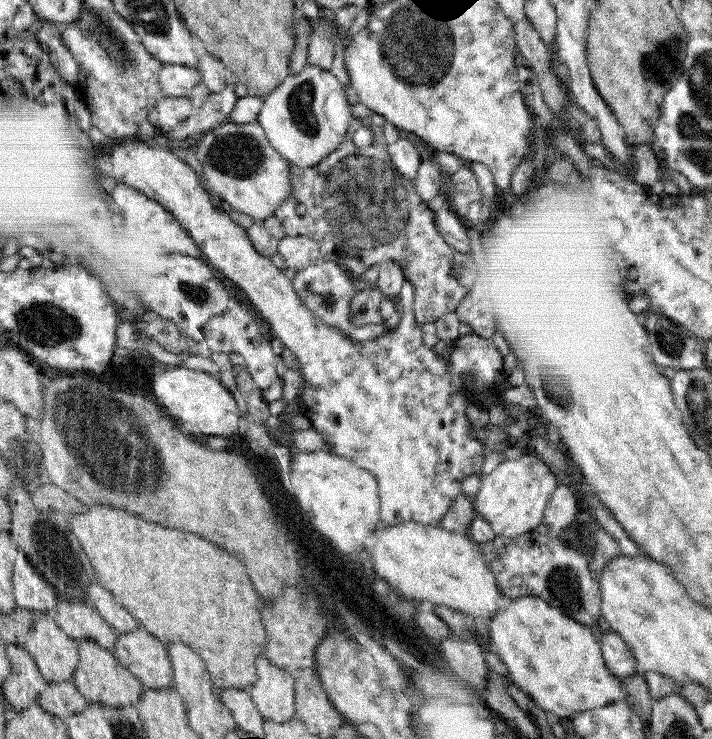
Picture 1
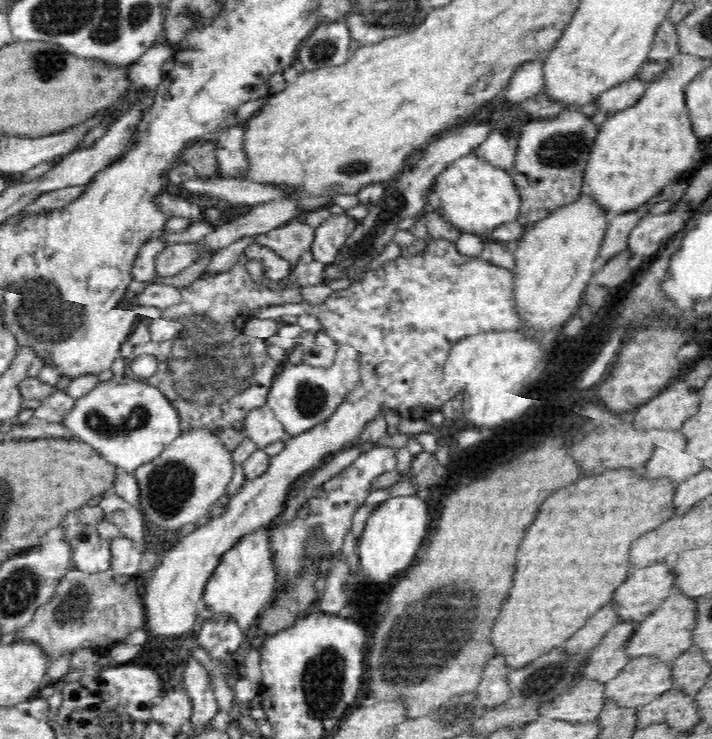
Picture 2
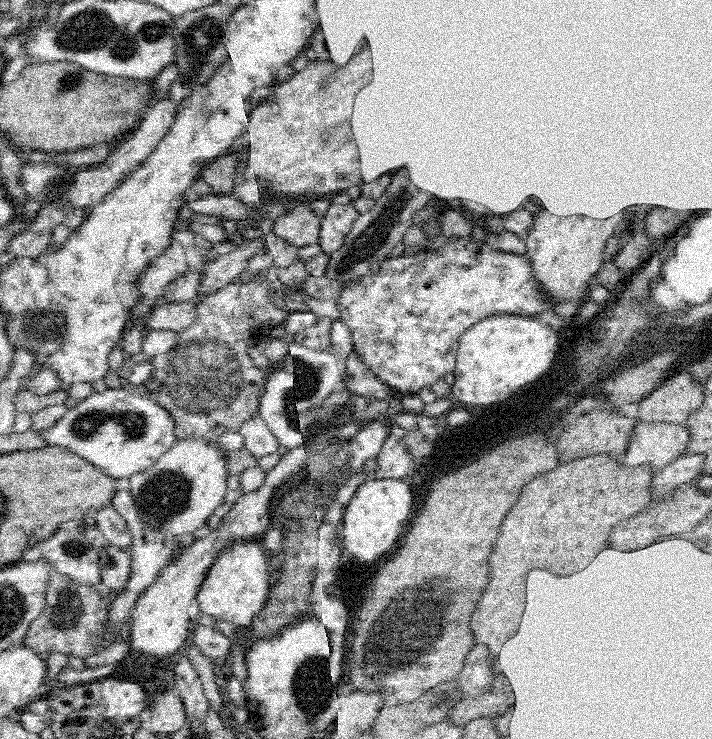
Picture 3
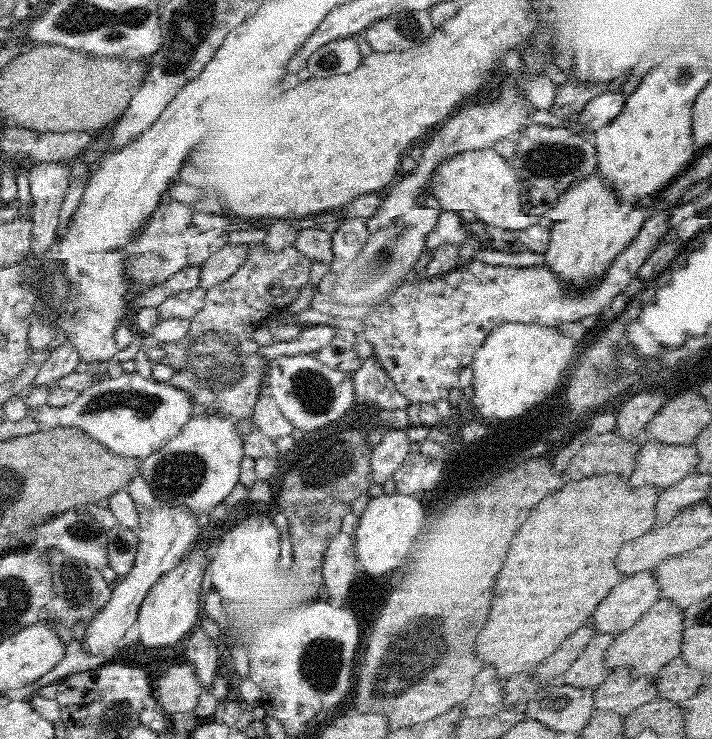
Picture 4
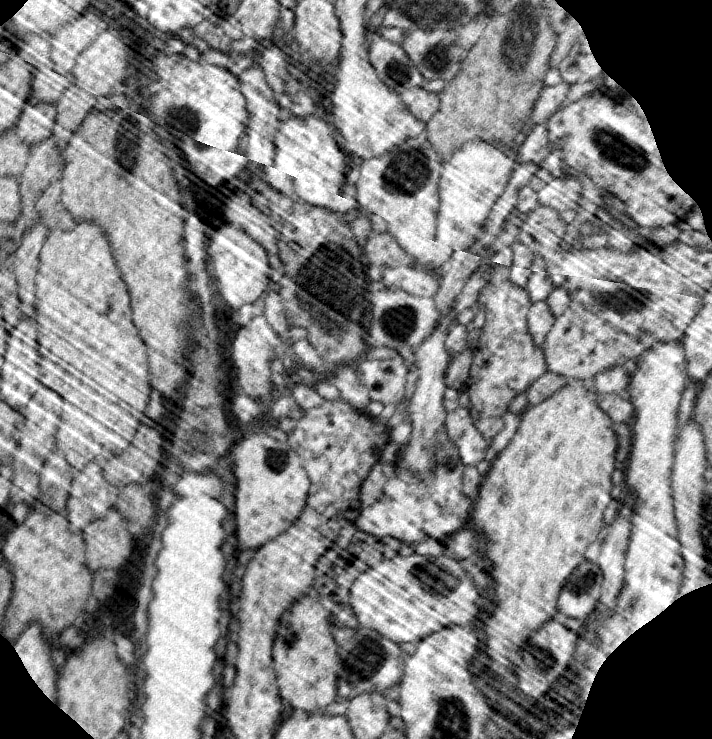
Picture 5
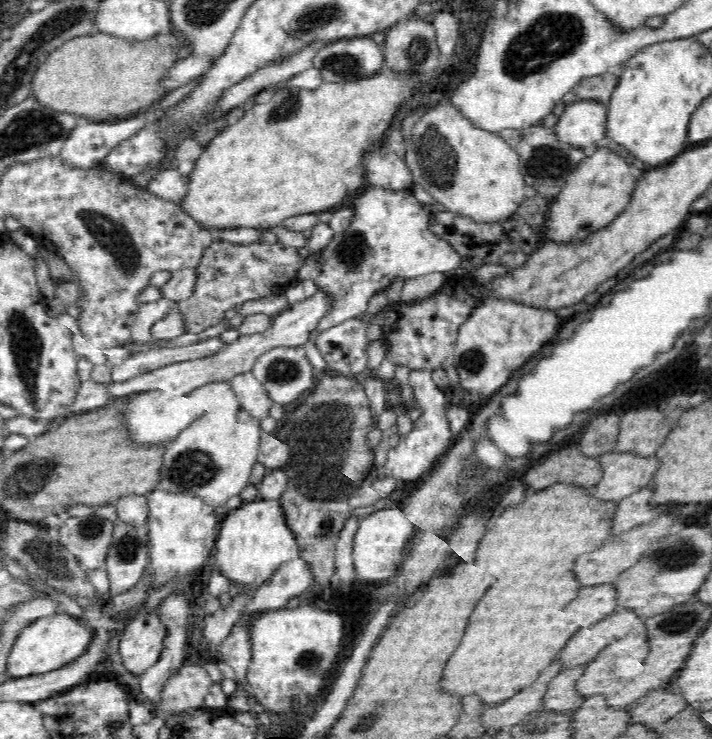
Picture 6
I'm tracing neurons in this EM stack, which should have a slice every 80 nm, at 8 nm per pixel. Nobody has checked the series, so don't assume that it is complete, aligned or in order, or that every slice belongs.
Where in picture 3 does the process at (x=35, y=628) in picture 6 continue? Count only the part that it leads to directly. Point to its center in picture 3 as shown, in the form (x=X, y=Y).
(x=6, y=682)

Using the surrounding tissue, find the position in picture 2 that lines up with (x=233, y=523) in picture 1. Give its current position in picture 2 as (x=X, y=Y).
(x=516, y=498)

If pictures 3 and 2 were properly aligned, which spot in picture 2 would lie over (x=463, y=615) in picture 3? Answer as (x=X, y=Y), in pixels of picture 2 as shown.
(x=477, y=634)

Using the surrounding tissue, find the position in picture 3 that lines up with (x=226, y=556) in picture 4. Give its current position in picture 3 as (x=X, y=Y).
(x=216, y=573)

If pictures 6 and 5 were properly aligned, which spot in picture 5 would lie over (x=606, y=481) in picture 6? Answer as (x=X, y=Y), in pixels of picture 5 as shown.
(x=96, y=472)

